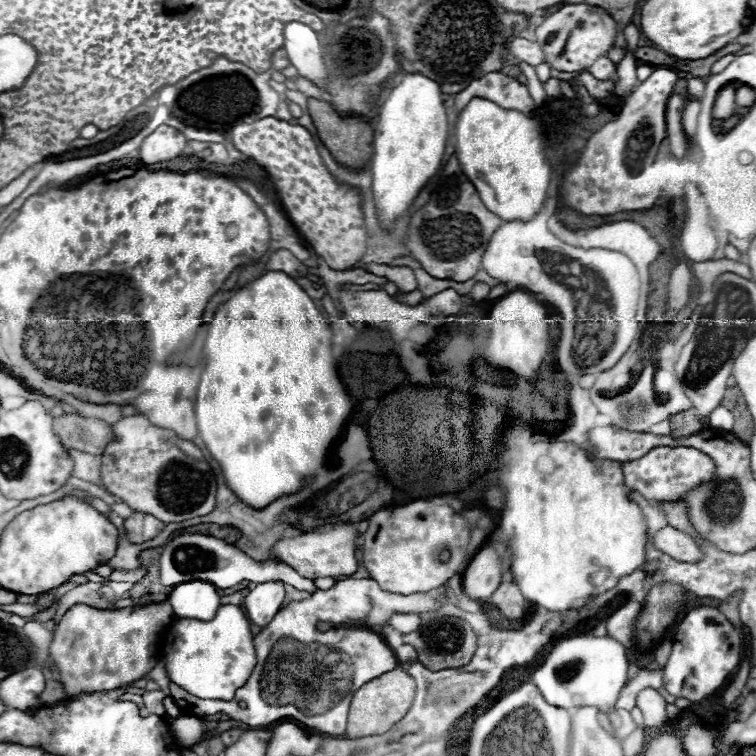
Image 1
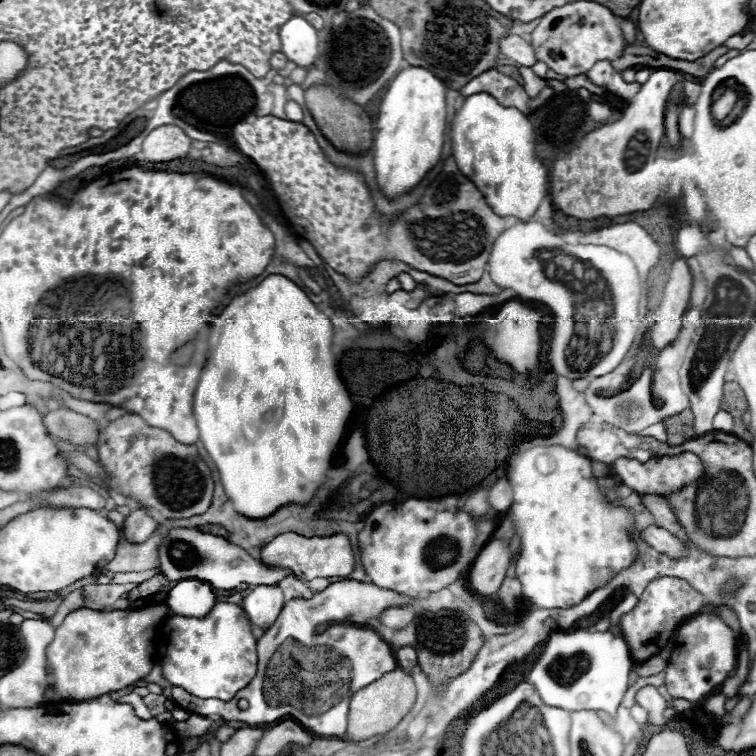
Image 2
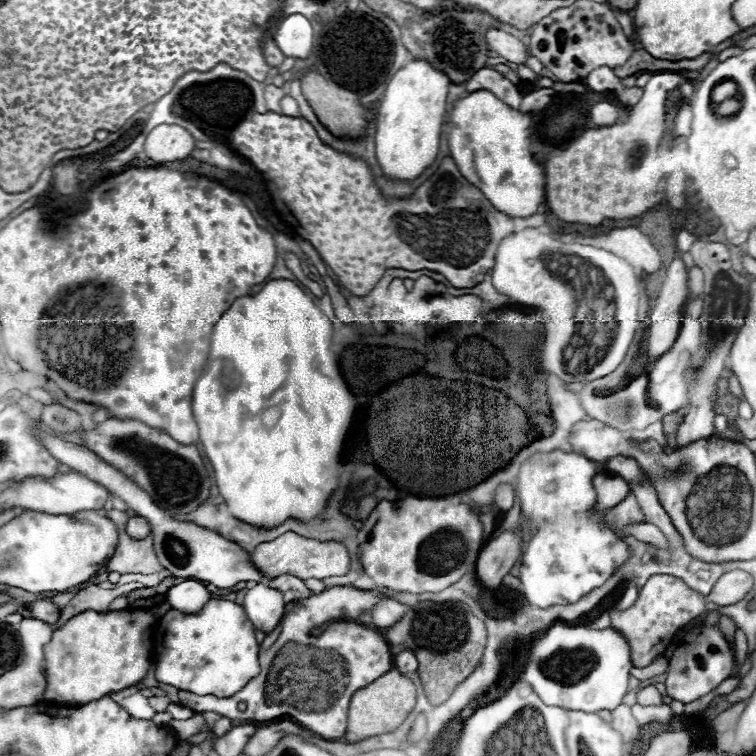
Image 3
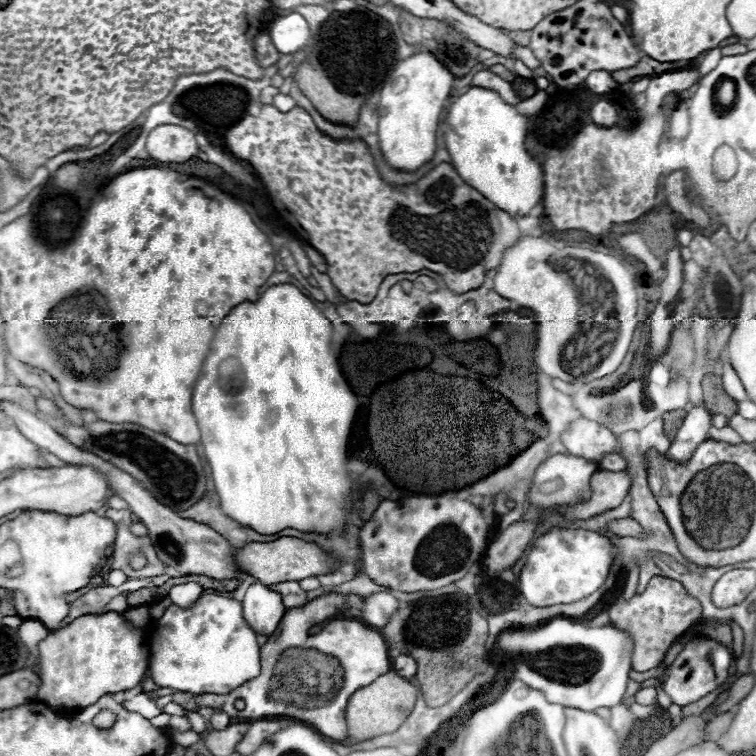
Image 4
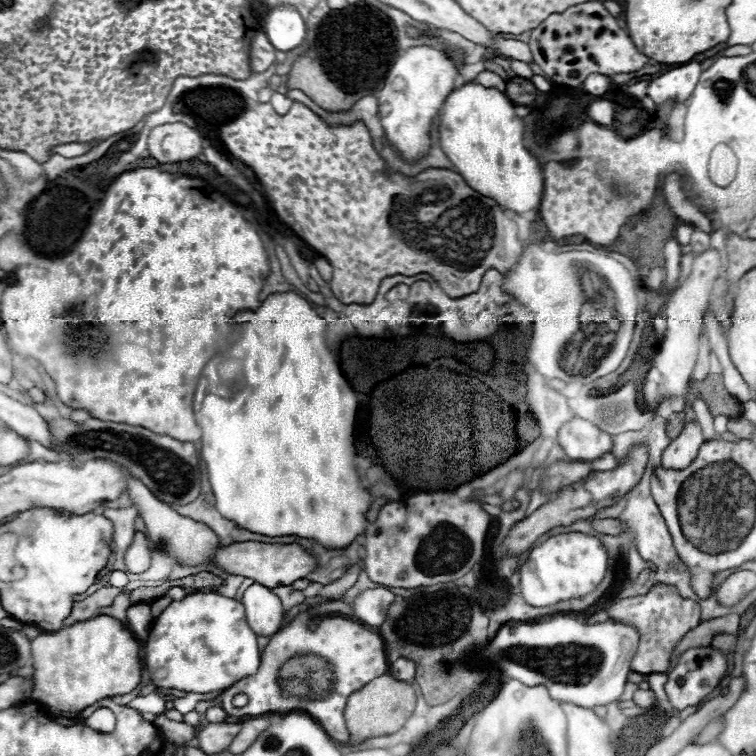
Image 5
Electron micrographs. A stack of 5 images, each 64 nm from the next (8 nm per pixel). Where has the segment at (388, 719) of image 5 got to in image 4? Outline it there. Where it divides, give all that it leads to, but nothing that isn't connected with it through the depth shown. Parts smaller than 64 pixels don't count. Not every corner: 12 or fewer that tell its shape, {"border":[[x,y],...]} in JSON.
{"border":[[394,670],[346,708],[348,742],[396,732],[416,686]]}

